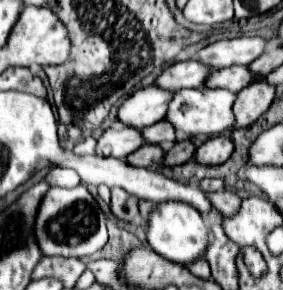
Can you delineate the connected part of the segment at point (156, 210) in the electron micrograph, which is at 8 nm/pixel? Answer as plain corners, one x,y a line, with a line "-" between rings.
172,200
154,204
148,216
148,230
146,230
146,242
152,246
154,252
172,262
188,264
198,256
204,256
208,240
210,240
208,226
196,208
192,208
186,202
172,202

